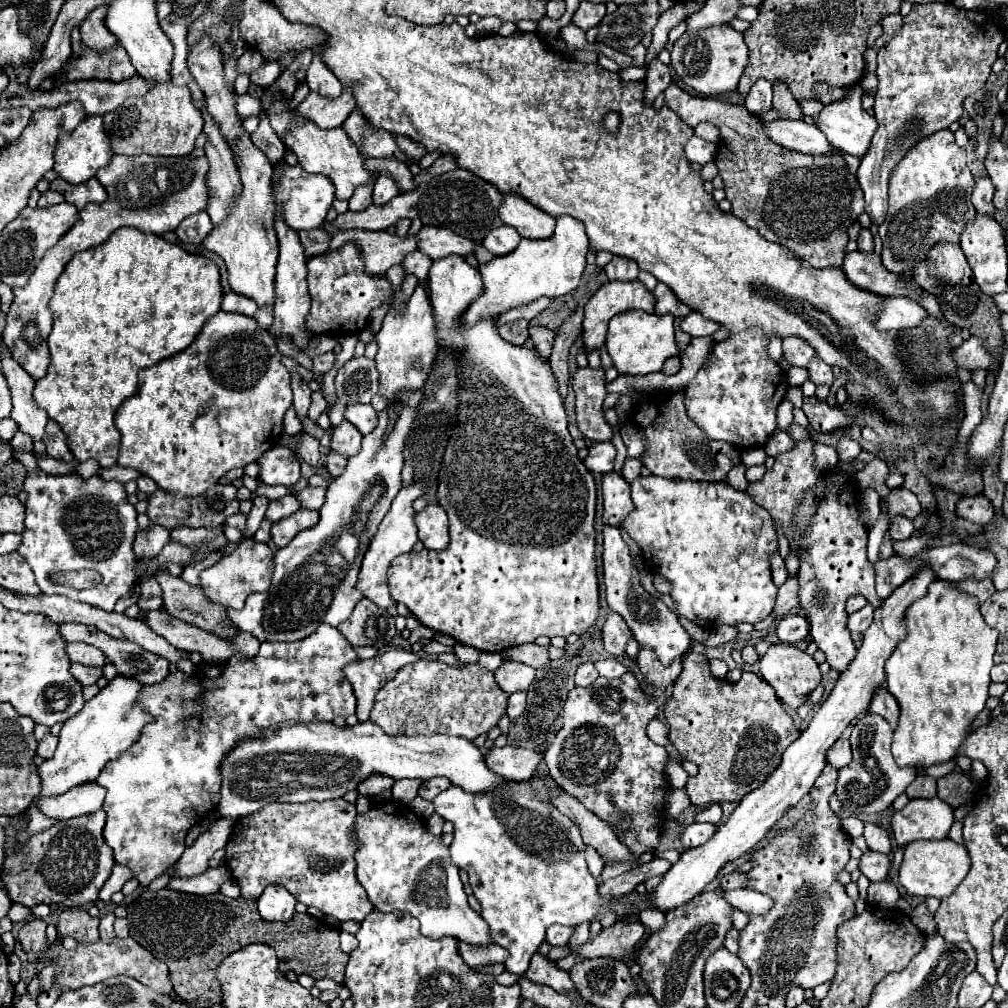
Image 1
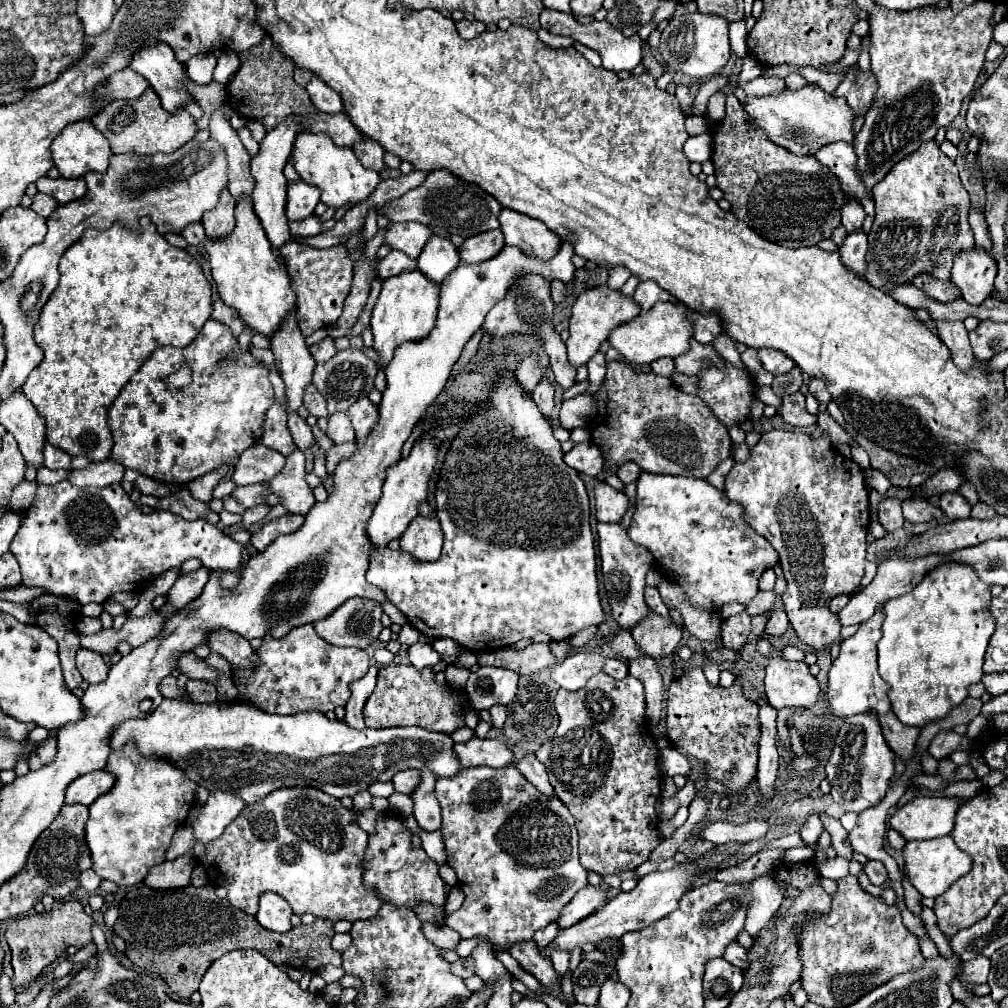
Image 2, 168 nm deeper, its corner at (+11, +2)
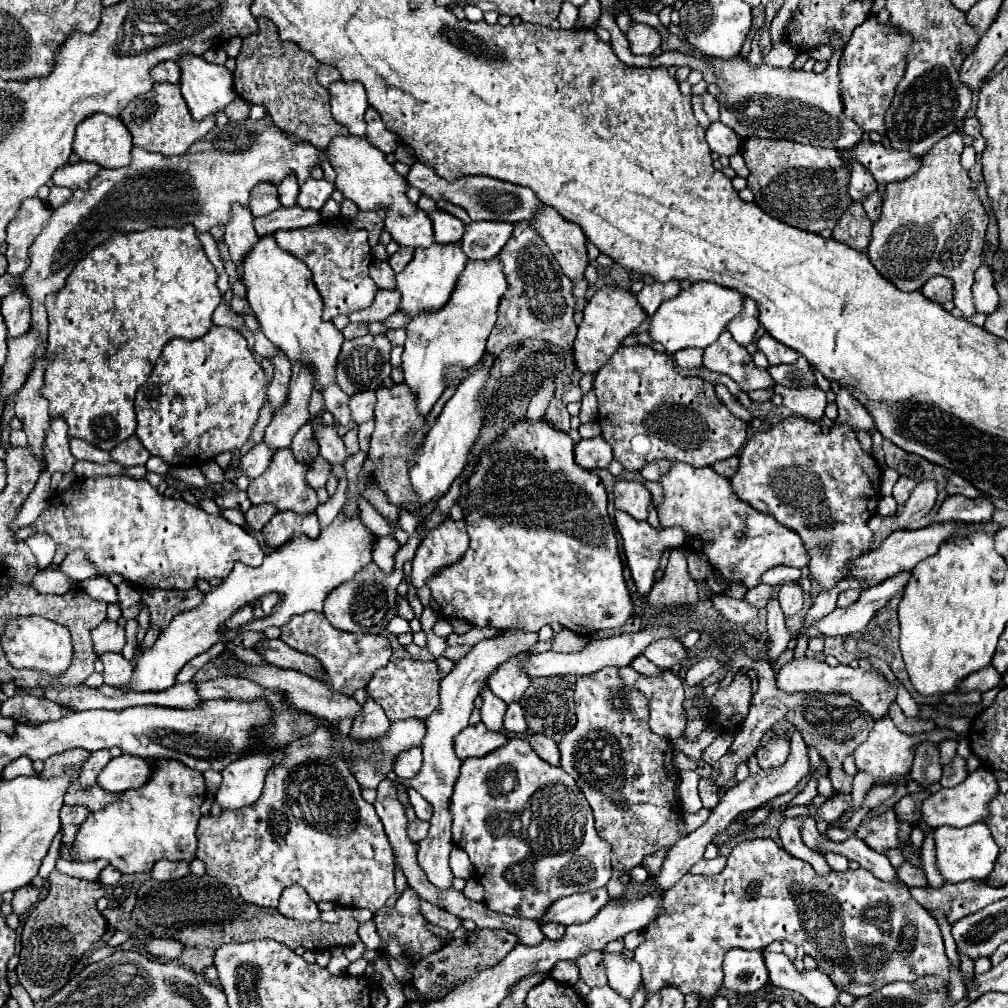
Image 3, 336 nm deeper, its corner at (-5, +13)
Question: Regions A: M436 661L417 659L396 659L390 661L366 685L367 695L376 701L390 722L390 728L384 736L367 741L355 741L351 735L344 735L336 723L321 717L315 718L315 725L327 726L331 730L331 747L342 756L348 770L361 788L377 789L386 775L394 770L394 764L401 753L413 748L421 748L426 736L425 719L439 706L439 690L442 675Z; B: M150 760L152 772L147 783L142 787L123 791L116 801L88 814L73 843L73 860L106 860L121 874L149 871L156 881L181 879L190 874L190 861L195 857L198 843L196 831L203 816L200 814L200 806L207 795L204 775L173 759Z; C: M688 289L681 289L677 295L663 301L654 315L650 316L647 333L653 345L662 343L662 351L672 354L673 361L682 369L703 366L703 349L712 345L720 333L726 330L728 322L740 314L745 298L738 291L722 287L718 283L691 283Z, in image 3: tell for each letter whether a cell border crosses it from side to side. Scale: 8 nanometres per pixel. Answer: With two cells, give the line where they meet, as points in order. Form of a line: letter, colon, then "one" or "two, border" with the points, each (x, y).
A: two, border (424, 720), (422, 718), (404, 718), (391, 722)
B: two, border (189, 861), (160, 859), (151, 868), (151, 871)
C: two, border (702, 350), (699, 347), (686, 347), (680, 348), (672, 354)

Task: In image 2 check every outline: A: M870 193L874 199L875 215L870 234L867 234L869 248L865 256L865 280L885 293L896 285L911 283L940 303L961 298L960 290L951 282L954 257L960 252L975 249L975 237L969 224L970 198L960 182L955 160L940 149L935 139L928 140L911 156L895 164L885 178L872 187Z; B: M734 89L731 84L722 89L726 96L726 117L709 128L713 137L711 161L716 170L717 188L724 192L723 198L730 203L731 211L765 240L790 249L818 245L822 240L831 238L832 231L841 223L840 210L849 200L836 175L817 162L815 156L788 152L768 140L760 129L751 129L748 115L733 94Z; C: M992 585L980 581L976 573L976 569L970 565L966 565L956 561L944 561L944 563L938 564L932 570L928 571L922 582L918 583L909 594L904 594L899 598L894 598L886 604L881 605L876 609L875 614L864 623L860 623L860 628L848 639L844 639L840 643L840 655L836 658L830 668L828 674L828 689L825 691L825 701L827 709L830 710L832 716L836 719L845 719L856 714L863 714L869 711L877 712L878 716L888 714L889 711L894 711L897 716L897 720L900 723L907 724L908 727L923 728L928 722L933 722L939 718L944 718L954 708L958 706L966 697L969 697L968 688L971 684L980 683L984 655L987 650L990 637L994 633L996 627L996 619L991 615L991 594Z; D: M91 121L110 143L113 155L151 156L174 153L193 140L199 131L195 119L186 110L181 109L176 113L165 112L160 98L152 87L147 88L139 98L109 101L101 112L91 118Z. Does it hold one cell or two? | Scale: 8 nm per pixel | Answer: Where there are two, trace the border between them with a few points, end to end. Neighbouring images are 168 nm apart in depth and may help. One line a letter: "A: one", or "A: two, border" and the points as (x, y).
A: two, border (950, 281), (938, 279), (927, 273), (920, 273), (911, 282)
B: one
C: two, border (881, 607), (881, 637), (876, 644), (877, 672), (888, 686), (887, 695), (893, 710)
D: one

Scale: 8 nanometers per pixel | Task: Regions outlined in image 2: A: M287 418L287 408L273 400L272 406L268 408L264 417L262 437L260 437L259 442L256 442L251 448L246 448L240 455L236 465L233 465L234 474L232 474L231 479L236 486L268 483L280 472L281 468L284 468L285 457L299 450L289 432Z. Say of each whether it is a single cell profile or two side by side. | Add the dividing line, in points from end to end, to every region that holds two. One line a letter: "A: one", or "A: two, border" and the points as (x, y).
A: two, border (259, 441), (272, 447), (284, 457)

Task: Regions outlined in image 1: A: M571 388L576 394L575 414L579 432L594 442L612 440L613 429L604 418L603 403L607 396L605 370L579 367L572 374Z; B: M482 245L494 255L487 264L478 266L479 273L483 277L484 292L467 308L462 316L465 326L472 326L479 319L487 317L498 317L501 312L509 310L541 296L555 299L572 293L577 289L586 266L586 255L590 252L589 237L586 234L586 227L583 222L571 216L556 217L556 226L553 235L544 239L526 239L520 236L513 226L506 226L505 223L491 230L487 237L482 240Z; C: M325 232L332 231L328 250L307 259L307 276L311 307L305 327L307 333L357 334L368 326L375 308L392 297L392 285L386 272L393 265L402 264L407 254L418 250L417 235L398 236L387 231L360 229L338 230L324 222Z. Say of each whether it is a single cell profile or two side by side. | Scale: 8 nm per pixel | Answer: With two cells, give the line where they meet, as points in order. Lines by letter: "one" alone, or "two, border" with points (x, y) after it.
A: one
B: two, border (522, 238), (509, 253), (494, 257)
C: two, border (327, 251), (351, 241), (359, 247), (365, 270), (385, 275)

